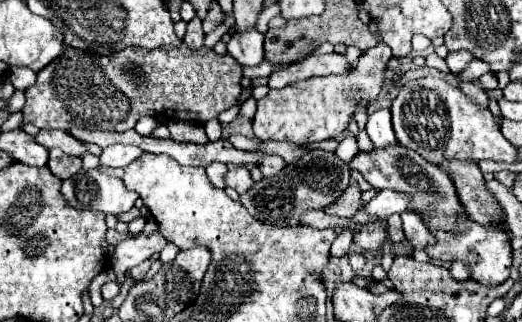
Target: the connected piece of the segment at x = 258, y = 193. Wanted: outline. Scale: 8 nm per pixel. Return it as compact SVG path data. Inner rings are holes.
M312 149L302 155L296 163L288 165L274 179L262 179L240 197L240 203L262 223L272 223L280 227L296 227L300 217L308 209L326 209L344 193L350 181L350 167L334 153Z

